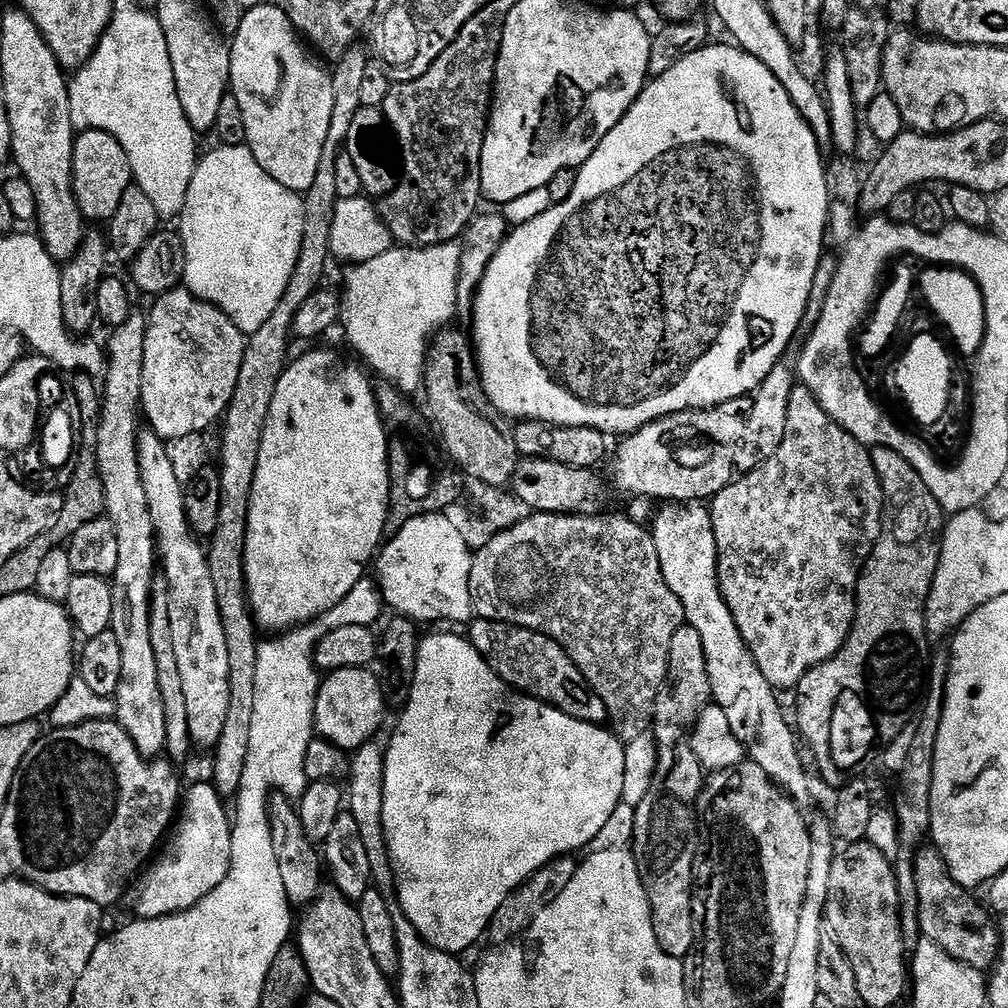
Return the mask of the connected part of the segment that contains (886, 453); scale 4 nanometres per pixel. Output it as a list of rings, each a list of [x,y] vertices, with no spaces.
[[[877,447],[871,449],[871,454],[884,491],[884,525],[856,587],[856,621],[840,653],[810,670],[794,689],[795,727],[803,743],[804,740],[808,743],[821,778],[836,785],[841,783],[843,772],[854,771],[871,754],[875,744],[888,745],[910,723],[908,715],[912,712],[912,703],[925,687],[926,669],[930,664],[926,606],[938,570],[940,541],[944,538],[946,523],[944,509],[905,456],[889,448]]]

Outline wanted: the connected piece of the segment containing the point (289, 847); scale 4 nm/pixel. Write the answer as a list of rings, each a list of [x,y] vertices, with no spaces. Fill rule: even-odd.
[[[279,794],[269,796],[268,821],[270,822],[270,838],[274,841],[274,858],[278,858],[278,871],[282,878],[282,887],[286,890],[286,898],[289,904],[303,910],[313,900],[320,897],[325,887],[326,872],[322,867],[321,853],[317,845],[306,838],[297,805],[289,797]]]

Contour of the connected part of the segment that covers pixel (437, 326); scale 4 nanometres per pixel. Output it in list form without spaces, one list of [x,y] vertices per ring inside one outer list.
[[[456,242],[429,248],[394,246],[370,262],[351,265],[344,276],[342,329],[359,359],[405,394],[421,391],[430,341],[456,316],[461,262],[462,247]]]

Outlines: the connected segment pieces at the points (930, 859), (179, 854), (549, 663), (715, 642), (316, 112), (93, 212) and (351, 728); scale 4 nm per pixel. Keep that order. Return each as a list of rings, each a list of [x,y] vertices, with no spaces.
[[[924,846],[917,851],[916,885],[920,903],[920,930],[923,937],[932,940],[949,957],[987,973],[1000,957],[1000,930],[993,917],[975,900],[969,889],[952,880],[944,859],[935,846]]]
[[[211,782],[196,784],[183,793],[182,807],[174,824],[176,837],[143,873],[144,881],[136,892],[135,915],[139,919],[157,920],[193,908],[218,887],[222,878],[226,878],[232,857],[232,820],[224,804],[216,793],[216,785]]]
[[[476,618],[467,625],[466,636],[472,641],[474,650],[478,650],[481,658],[508,687],[523,692],[526,696],[533,696],[535,700],[540,700],[551,708],[562,710],[562,714],[570,718],[601,726],[609,723],[606,702],[598,698],[596,691],[586,682],[582,670],[574,666],[564,647],[546,634],[513,624],[503,624],[501,620]]]
[[[672,502],[661,508],[664,509],[657,514],[656,521],[650,524],[654,546],[658,550],[658,562],[662,566],[666,586],[670,586],[670,590],[674,590],[674,594],[682,602],[687,627],[698,630],[698,638],[702,638],[708,681],[712,687],[712,700],[720,707],[722,714],[726,714],[726,719],[730,721],[730,730],[734,730],[734,738],[742,742],[747,759],[762,766],[762,770],[766,770],[769,778],[782,791],[787,792],[796,804],[804,806],[808,800],[808,772],[800,761],[799,750],[796,749],[797,733],[789,717],[788,720],[784,717],[784,712],[776,701],[777,689],[773,688],[770,682],[766,682],[762,670],[758,670],[758,662],[754,662],[754,654],[750,654],[734,622],[734,614],[730,614],[730,606],[726,606],[720,593],[720,579],[716,573],[716,543],[712,513],[700,502]]]
[[[266,2],[244,12],[238,32],[231,37],[230,92],[242,106],[242,118],[246,122],[246,143],[254,158],[282,186],[301,194],[310,190],[314,174],[318,174],[318,162],[322,162],[322,150],[326,146],[326,134],[330,134],[330,114],[334,114],[334,86],[332,76],[324,73],[320,64],[308,57],[305,41],[298,35],[290,18],[275,2]]]
[[[93,128],[77,135],[72,159],[72,189],[85,221],[111,221],[112,216],[118,214],[122,194],[126,194],[126,190],[133,187],[133,184],[134,169],[130,166],[130,158],[126,150],[122,150],[118,138]]]
[[[347,668],[327,673],[323,677],[320,692],[316,695],[316,732],[319,739],[329,740],[336,748],[355,750],[369,743],[384,720],[386,705],[381,677],[376,677],[368,668]]]

